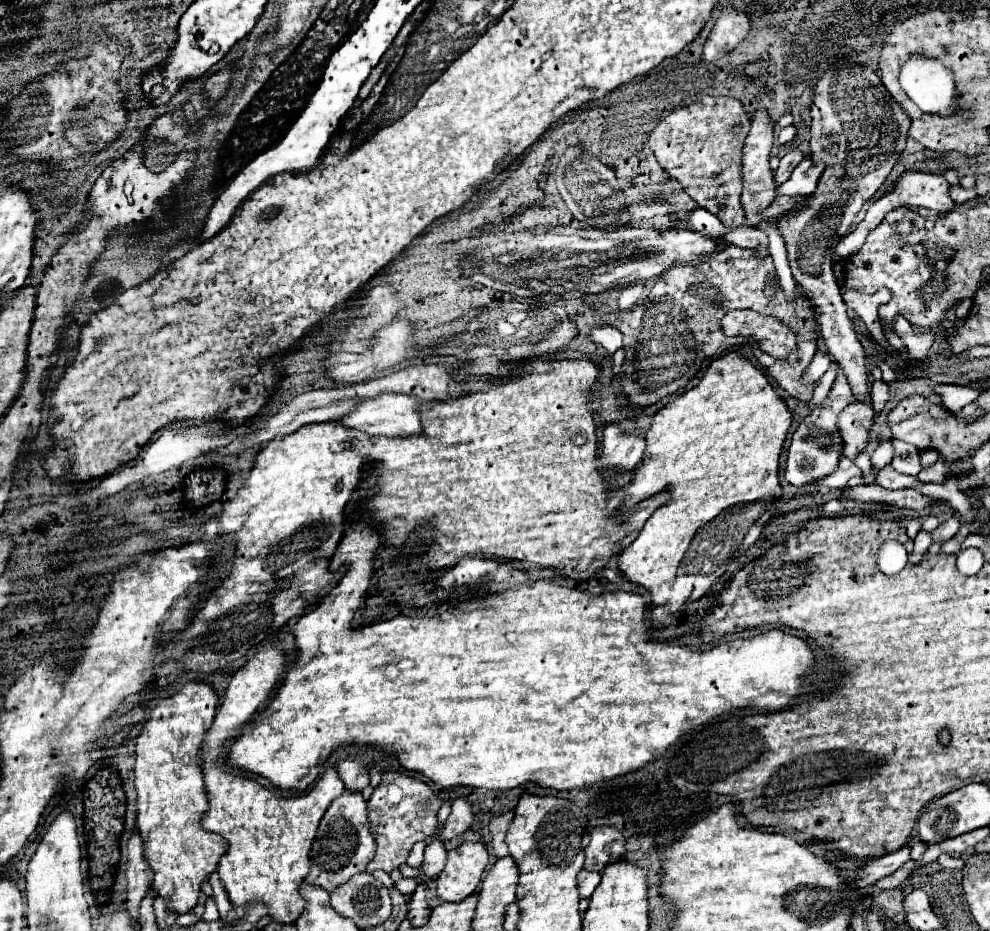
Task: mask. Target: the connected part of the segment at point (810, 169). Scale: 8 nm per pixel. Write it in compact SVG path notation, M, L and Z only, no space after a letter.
M803 160L799 166L795 166L789 180L777 186L777 194L783 194L783 196L811 194L817 186L819 176L821 176L821 166L813 166L813 162Z

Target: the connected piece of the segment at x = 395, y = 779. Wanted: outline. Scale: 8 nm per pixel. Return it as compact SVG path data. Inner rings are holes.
M387 770L375 788L373 796L369 798L369 830L375 838L377 852L375 858L369 862L367 872L385 870L391 872L399 868L415 842L427 840L429 836L437 834L437 810L443 804L443 800L419 778L407 776L397 770Z

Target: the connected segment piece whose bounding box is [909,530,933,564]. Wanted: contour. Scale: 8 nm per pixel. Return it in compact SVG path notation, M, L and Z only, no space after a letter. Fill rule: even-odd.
M921 530L917 536L915 536L915 550L913 550L913 554L909 556L909 562L919 562L921 560L921 554L933 544L933 538L931 538L931 532L925 532L925 530Z

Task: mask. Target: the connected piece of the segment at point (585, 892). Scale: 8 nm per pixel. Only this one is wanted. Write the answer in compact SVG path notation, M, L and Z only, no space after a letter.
M583 868L579 872L579 876L577 876L577 886L579 886L581 898L591 898L591 894L597 888L599 880L601 880L601 874L599 872L591 872L591 870L585 870Z

